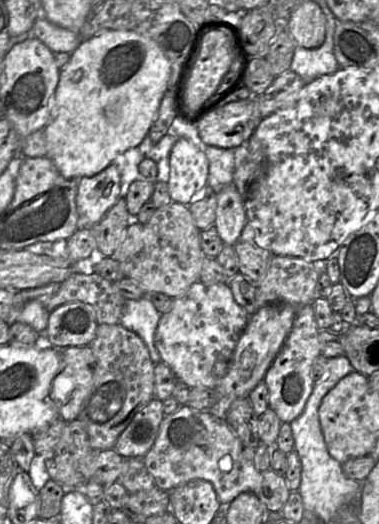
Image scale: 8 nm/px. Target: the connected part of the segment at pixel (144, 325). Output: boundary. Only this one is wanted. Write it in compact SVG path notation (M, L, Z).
M144 295L138 300L127 299L124 305L120 324L136 333L145 343L154 364L162 362L154 343L161 313L150 300L150 295Z

